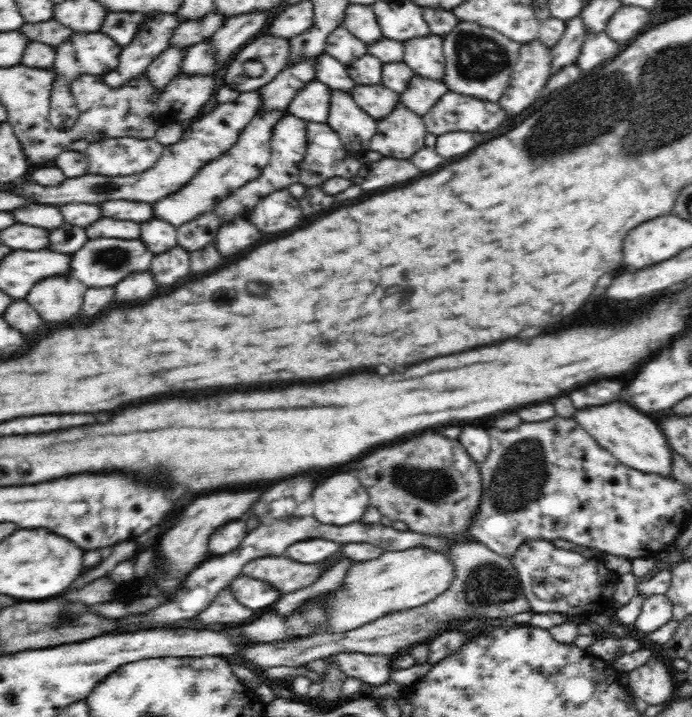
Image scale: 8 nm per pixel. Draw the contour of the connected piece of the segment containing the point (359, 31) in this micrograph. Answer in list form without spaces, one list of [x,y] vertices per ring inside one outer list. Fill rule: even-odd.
[[[349,4],[341,25],[367,45],[383,36],[372,5]]]

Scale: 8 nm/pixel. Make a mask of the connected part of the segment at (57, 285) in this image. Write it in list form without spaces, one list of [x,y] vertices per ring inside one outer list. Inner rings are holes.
[[[70,278],[66,280],[44,279],[34,285],[28,294],[28,302],[46,322],[70,322],[80,314],[82,296],[89,288],[84,283]]]

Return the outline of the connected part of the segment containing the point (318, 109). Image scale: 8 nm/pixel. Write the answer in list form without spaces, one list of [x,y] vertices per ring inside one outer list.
[[[317,79],[299,90],[288,106],[288,112],[307,122],[326,123],[330,114],[331,88]]]

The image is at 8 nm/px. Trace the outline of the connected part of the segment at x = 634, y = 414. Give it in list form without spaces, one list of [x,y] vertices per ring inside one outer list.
[[[610,402],[606,406],[590,406],[576,410],[576,422],[591,434],[620,463],[641,473],[672,475],[672,450],[654,417],[646,415],[626,402]]]

